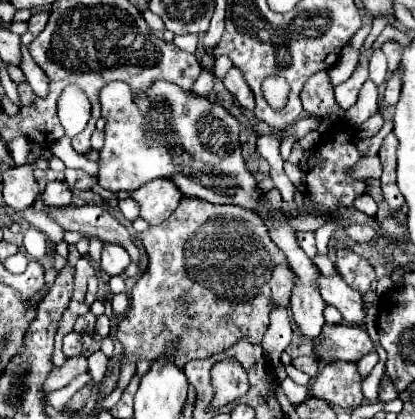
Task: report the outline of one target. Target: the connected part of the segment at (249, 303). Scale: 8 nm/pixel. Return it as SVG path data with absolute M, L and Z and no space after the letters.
M182 198L170 218L158 226L150 226L140 234L150 262L148 270L132 288L130 312L118 324L122 354L118 362L108 368L108 374L98 386L100 400L116 388L124 362L156 360L156 356L160 356L160 348L164 348L172 336L180 336L180 352L176 352L176 364L184 366L188 360L204 360L224 352L236 344L240 336L248 336L254 344L260 344L268 328L268 314L272 304L288 306L294 274L288 268L284 254L270 240L266 222L256 212L210 212L210 206L202 202L204 200Z

